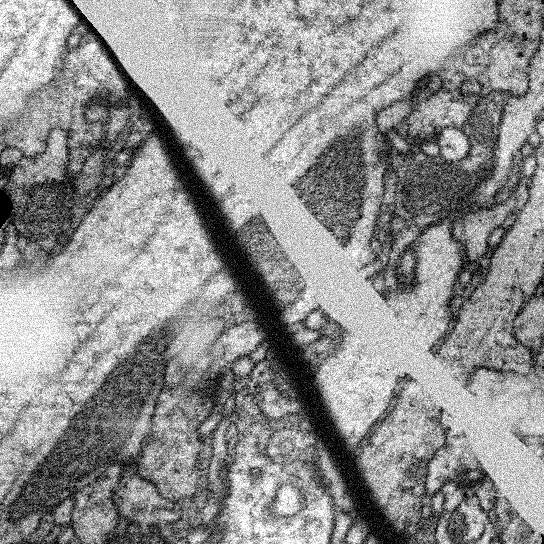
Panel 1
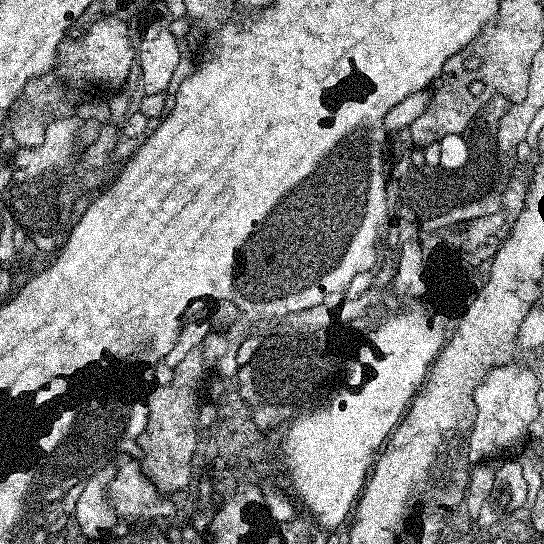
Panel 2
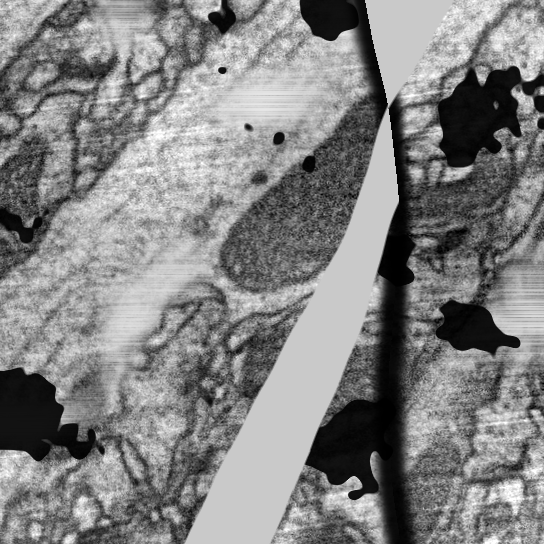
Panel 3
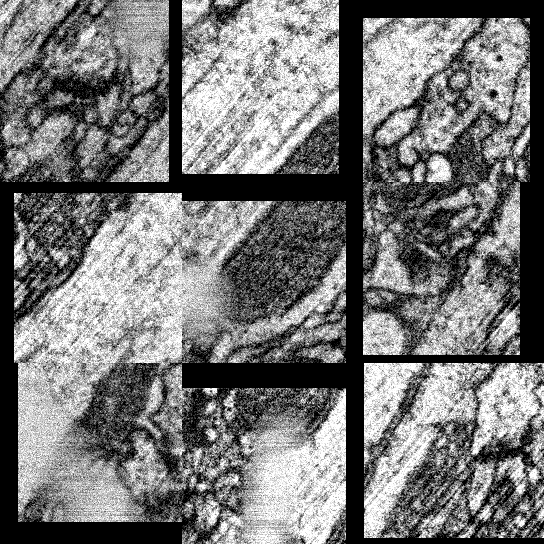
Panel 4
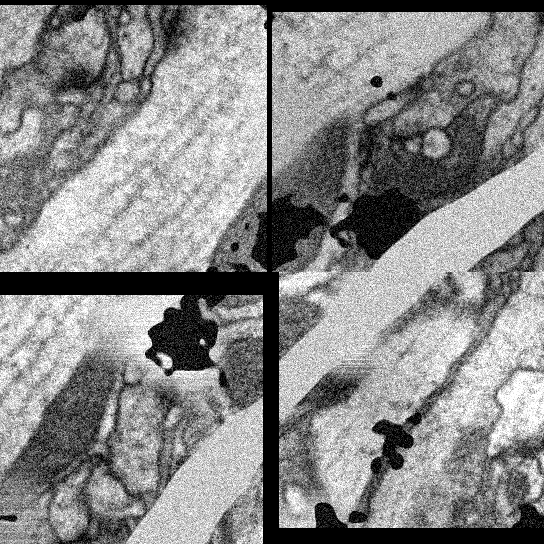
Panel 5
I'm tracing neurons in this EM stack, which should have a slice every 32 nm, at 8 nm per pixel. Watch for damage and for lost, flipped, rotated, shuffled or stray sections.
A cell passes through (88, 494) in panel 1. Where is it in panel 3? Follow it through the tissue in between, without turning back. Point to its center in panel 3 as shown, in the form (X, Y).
(87, 512)

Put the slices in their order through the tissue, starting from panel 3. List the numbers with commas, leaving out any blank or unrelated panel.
3, 4, 2, 5, 1

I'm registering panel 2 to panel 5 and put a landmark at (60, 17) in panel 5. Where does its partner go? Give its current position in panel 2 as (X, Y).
(80, 28)

